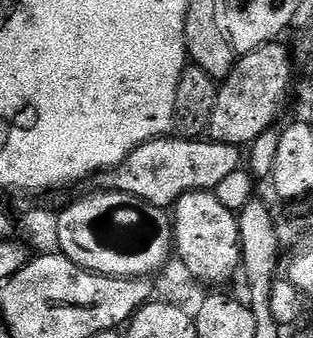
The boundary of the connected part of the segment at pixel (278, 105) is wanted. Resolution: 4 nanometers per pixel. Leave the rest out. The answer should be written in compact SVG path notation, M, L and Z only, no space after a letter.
M284 43L264 44L254 52L246 52L238 59L237 65L219 84L219 102L207 136L224 144L249 146L259 134L274 127L289 100L293 88L293 60L284 48Z

